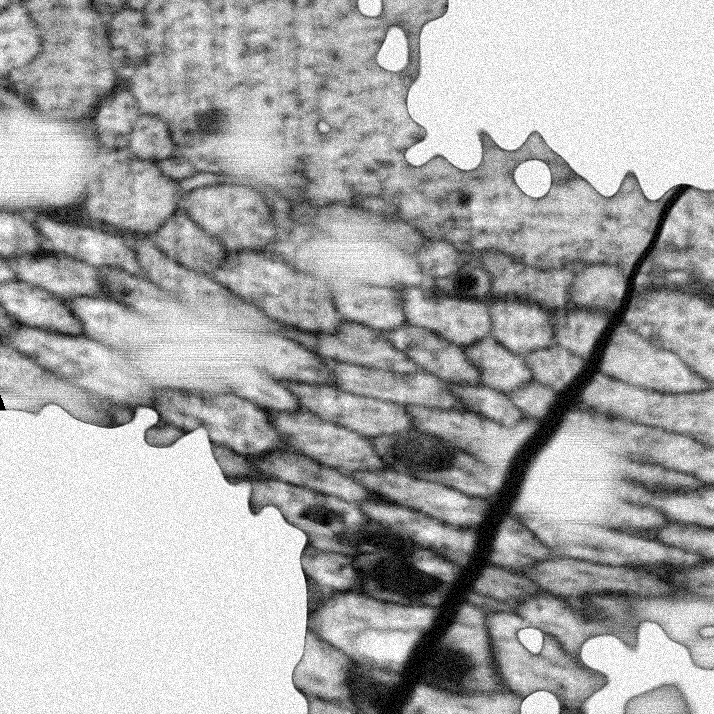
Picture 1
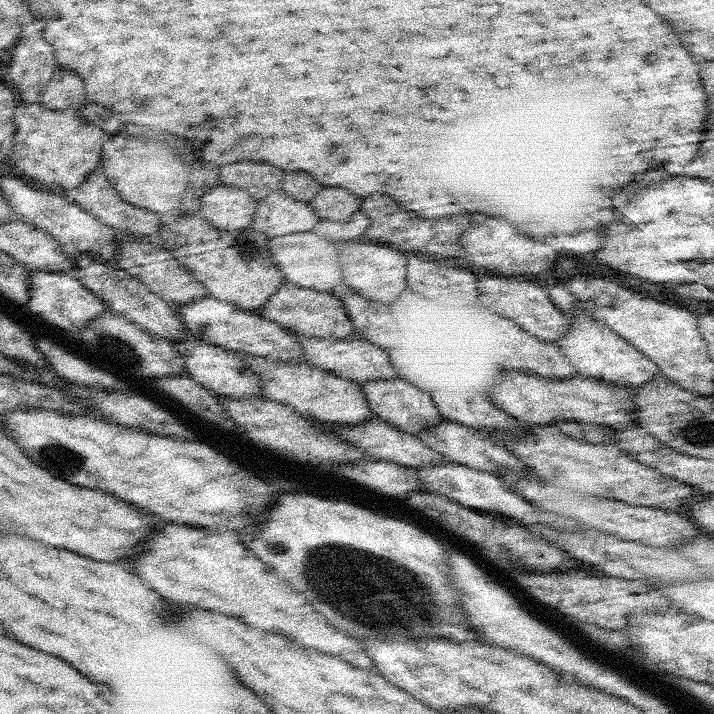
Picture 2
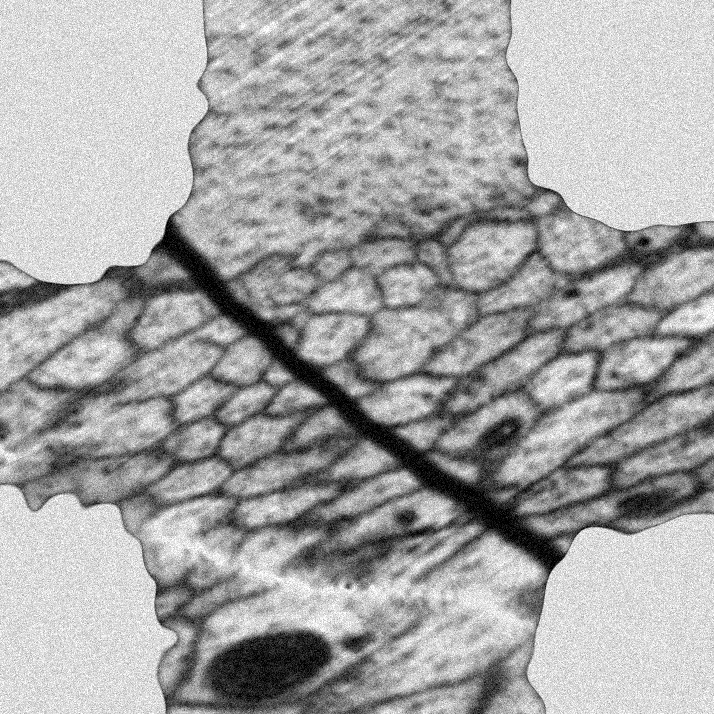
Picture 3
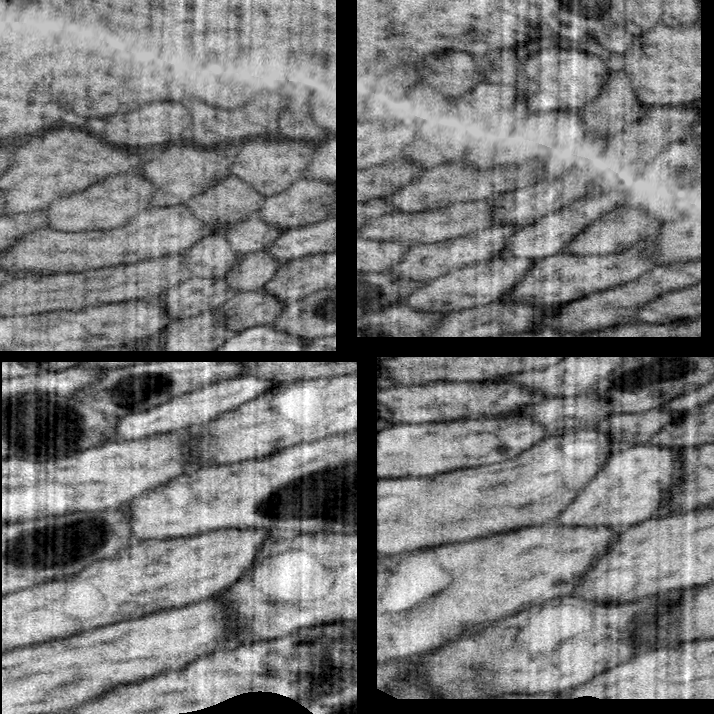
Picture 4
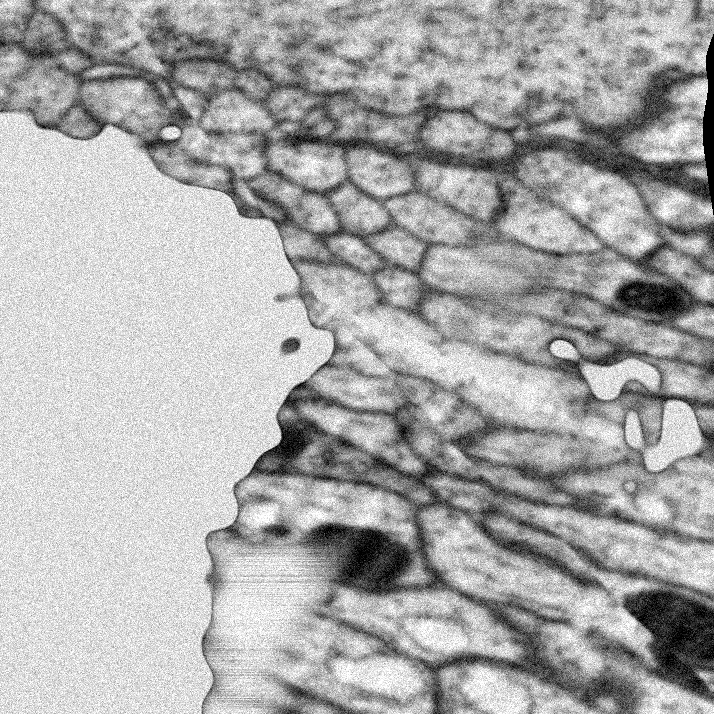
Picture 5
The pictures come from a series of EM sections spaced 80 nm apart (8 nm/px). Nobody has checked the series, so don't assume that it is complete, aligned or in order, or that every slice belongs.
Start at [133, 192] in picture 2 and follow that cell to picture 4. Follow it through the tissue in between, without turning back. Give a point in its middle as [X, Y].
[553, 79]

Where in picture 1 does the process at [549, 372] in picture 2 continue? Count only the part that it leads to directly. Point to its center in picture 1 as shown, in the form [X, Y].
[555, 368]

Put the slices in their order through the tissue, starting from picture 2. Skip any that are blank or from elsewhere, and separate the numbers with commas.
2, 3, 5, 1, 4

